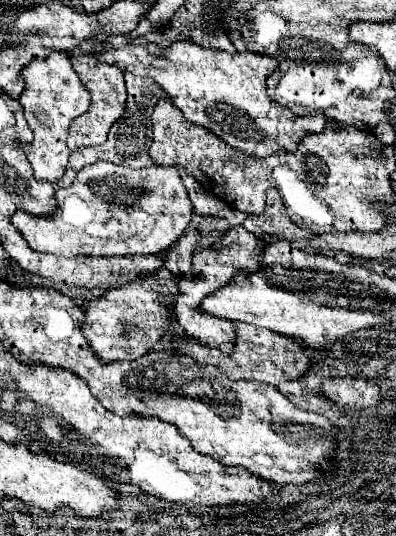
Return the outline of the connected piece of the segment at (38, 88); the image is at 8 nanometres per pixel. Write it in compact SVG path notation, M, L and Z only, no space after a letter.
M51 53L45 61L31 61L23 69L25 91L21 95L21 105L25 109L25 119L35 133L33 145L25 145L25 155L41 181L57 181L65 173L69 159L67 131L75 117L83 115L91 105L91 95L83 87L79 75L73 71L67 53Z

